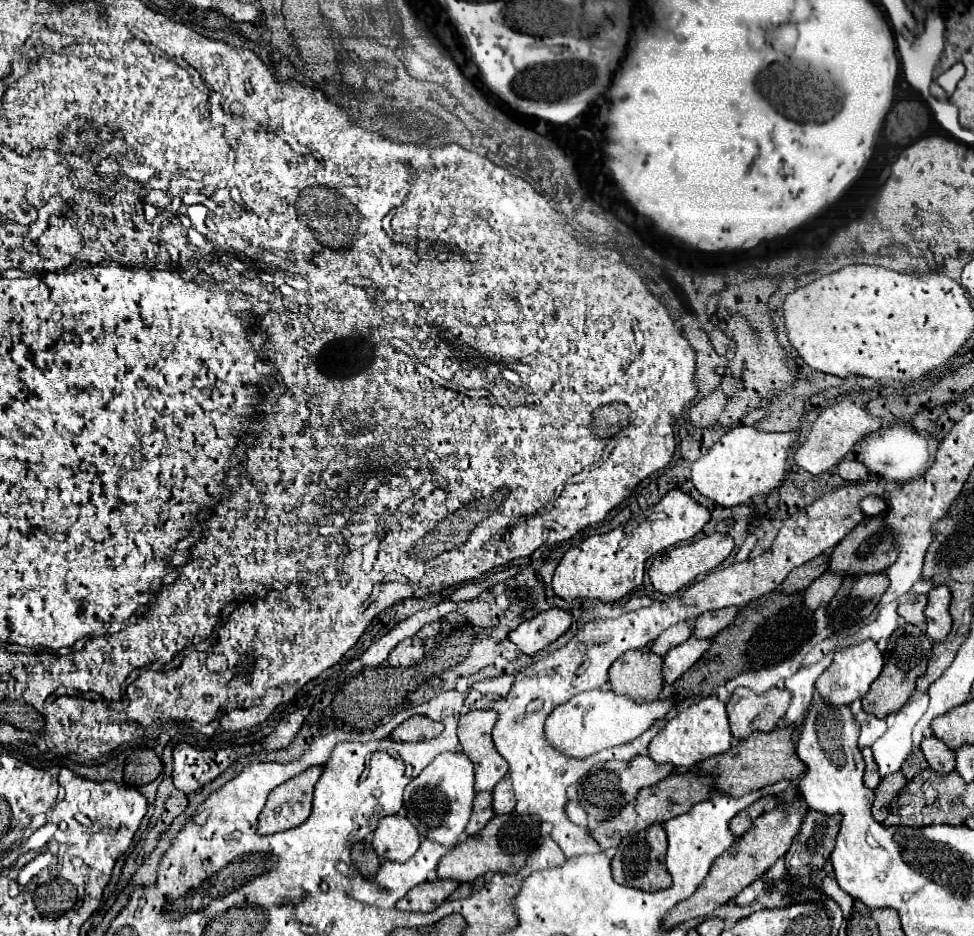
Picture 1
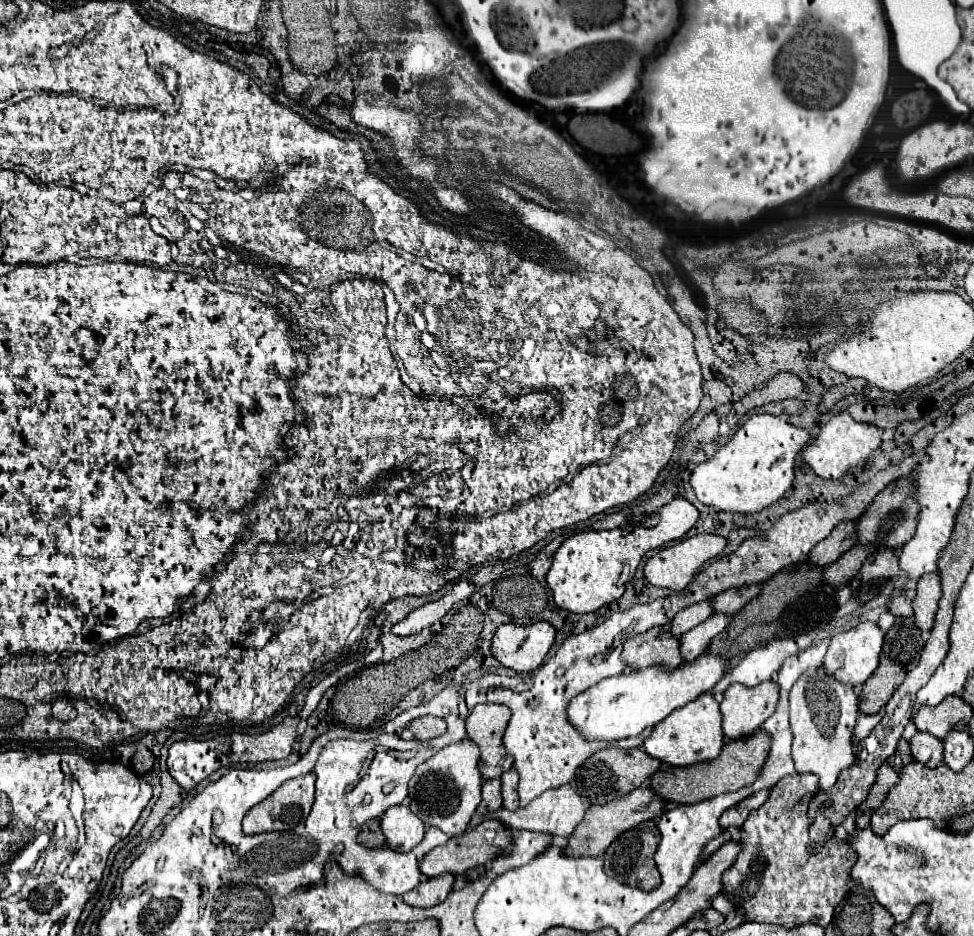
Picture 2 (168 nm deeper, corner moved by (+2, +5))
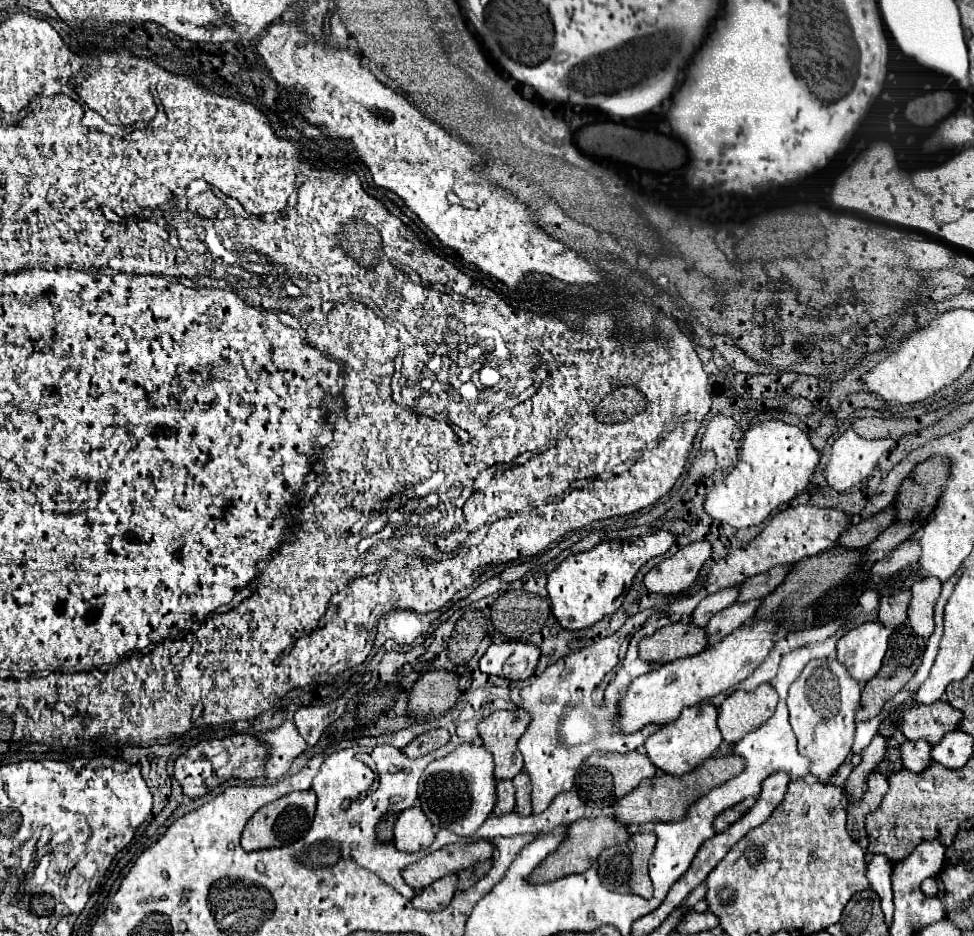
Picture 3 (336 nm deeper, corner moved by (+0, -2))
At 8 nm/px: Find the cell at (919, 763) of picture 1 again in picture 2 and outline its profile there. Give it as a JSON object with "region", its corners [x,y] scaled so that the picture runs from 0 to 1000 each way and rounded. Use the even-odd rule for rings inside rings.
{"region":[[[924,791],[920,803],[912,810],[912,816],[914,816],[922,827],[924,827],[926,821],[932,818],[936,812],[938,812],[938,810],[936,810],[936,806],[934,806],[934,795],[932,795],[930,791]]]}

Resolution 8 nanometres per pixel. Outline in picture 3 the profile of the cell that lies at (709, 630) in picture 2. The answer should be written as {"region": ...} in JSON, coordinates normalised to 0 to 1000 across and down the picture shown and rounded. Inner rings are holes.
{"region":[[[772,640],[768,644],[754,644],[745,651],[741,651],[739,655],[735,655],[727,668],[725,668],[725,676],[727,676],[727,685],[729,689],[737,687],[741,681],[749,678],[754,672],[758,672],[764,663],[770,663],[776,655],[776,651],[782,646],[782,640]]]}

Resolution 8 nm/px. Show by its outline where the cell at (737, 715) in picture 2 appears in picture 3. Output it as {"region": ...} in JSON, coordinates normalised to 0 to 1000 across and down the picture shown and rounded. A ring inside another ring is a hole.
{"region":[[[784,730],[774,738],[754,738],[743,747],[737,762],[737,779],[745,794],[758,794],[766,783],[778,779],[795,762],[799,740],[793,732]]]}

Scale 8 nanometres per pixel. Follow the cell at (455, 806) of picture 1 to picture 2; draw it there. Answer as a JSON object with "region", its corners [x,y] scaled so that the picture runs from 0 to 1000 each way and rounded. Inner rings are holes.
{"region":[[[476,788],[476,793],[454,799],[427,821],[419,840],[421,865],[437,882],[452,885],[460,893],[472,893],[478,887],[489,861],[493,859],[495,827],[491,825],[491,808],[491,797]]]}

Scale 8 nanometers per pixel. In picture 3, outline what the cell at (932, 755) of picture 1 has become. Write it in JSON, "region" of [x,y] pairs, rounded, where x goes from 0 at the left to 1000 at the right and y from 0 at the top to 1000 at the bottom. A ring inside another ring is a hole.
{"region":[[[928,792],[926,798],[924,798],[924,804],[926,804],[926,817],[938,826],[945,826],[949,824],[957,811],[955,811],[955,796],[953,792]]]}

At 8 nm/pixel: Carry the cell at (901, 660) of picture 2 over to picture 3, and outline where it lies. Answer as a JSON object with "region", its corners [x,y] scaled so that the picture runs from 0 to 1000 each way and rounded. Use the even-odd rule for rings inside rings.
{"region":[[[928,666],[928,668],[924,668],[924,670],[918,672],[916,683],[914,683],[914,689],[912,689],[912,696],[908,700],[908,708],[906,708],[901,721],[895,728],[891,728],[887,732],[887,736],[885,736],[885,749],[883,749],[883,755],[879,760],[879,770],[891,770],[891,768],[899,766],[906,760],[908,751],[914,749],[938,723],[940,715],[947,708],[949,689],[951,689],[949,683],[943,681],[932,666]]]}

